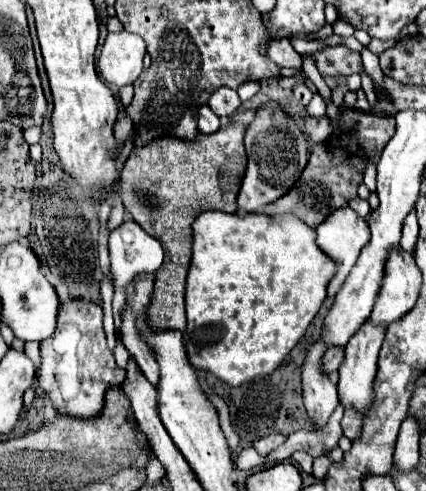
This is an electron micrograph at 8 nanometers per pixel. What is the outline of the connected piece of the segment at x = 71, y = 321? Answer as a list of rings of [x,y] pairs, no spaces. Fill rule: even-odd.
[[[71,298],[59,306],[57,328],[51,338],[39,344],[41,366],[37,380],[45,398],[51,400],[59,416],[97,418],[105,406],[105,392],[125,380],[125,370],[115,364],[103,332],[103,308],[93,302]]]

